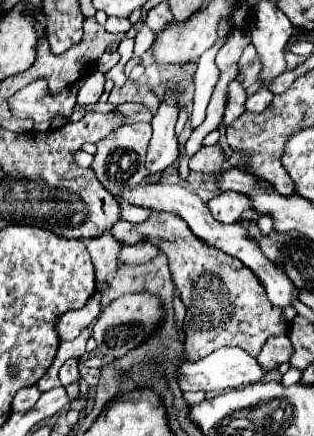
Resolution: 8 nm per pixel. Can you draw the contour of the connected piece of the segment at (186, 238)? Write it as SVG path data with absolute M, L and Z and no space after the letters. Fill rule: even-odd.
M149 214L149 218L139 224L119 220L111 228L111 234L123 246L151 242L167 254L169 270L179 298L187 306L183 324L183 346L187 360L195 362L199 358L205 358L221 346L239 346L255 358L269 336L287 334L287 324L283 322L281 308L269 302L265 288L261 286L257 276L245 264L241 264L241 260L223 254L221 250L199 240L181 218L173 214Z

